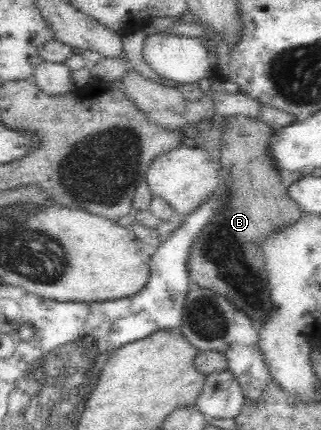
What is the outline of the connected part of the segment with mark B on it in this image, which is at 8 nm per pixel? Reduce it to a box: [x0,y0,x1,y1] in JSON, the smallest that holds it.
[188,116,302,332]

